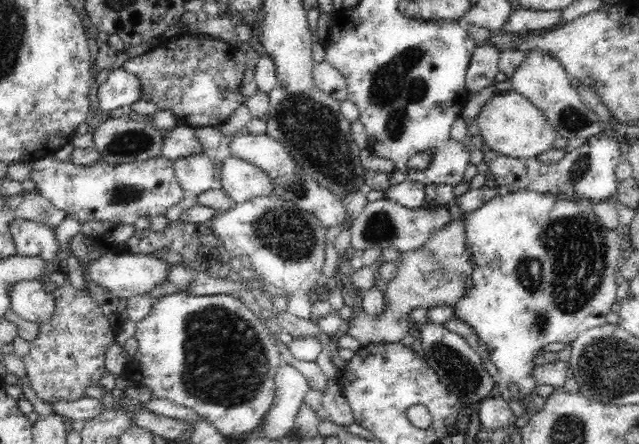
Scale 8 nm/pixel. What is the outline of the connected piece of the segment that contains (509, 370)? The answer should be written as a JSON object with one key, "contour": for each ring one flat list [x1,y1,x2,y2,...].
{"contour":[[515,191,498,194,495,198,487,199,477,210,461,215,462,224,465,225,466,252,470,255,473,268,471,270,471,286,462,298,454,304,454,316,469,325,471,331,478,336,481,342,487,345,490,352,497,389,495,394,505,401,523,400,525,407,538,386,536,379,532,377,535,369,537,353,543,352,545,346,551,343,572,344,581,334,587,330,607,324,606,316,615,304,618,285,616,274,619,271,619,258,623,255,621,239,623,230,609,230,603,226,602,220,585,204,577,204,575,201,561,200,561,197,549,196,535,191]]}

